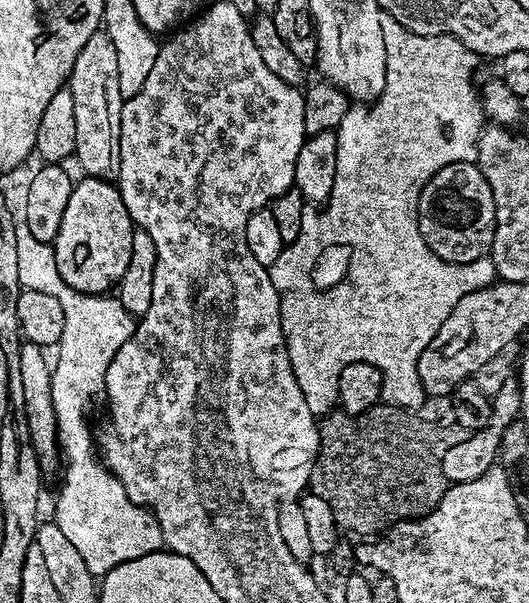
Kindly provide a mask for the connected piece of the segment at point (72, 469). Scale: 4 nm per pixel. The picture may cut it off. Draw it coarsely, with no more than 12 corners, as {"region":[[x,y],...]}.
{"region":[[16,229],[18,282],[64,307],[52,364],[64,485],[54,523],[90,574],[165,547],[88,429],[134,318],[60,283]]}

